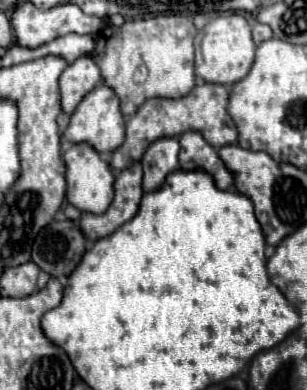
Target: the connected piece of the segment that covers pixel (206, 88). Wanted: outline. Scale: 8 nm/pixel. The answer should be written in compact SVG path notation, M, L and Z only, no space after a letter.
M197 83L191 93L179 97L179 99L147 99L137 113L127 121L125 125L125 141L121 147L117 147L111 153L109 159L109 167L113 171L121 171L127 169L129 165L137 163L145 149L161 139L161 137L179 137L185 131L199 131L205 141L209 141L209 145L213 147L223 147L223 145L231 145L237 143L237 129L229 127L221 115L227 115L227 87L225 85L213 85L213 83Z

